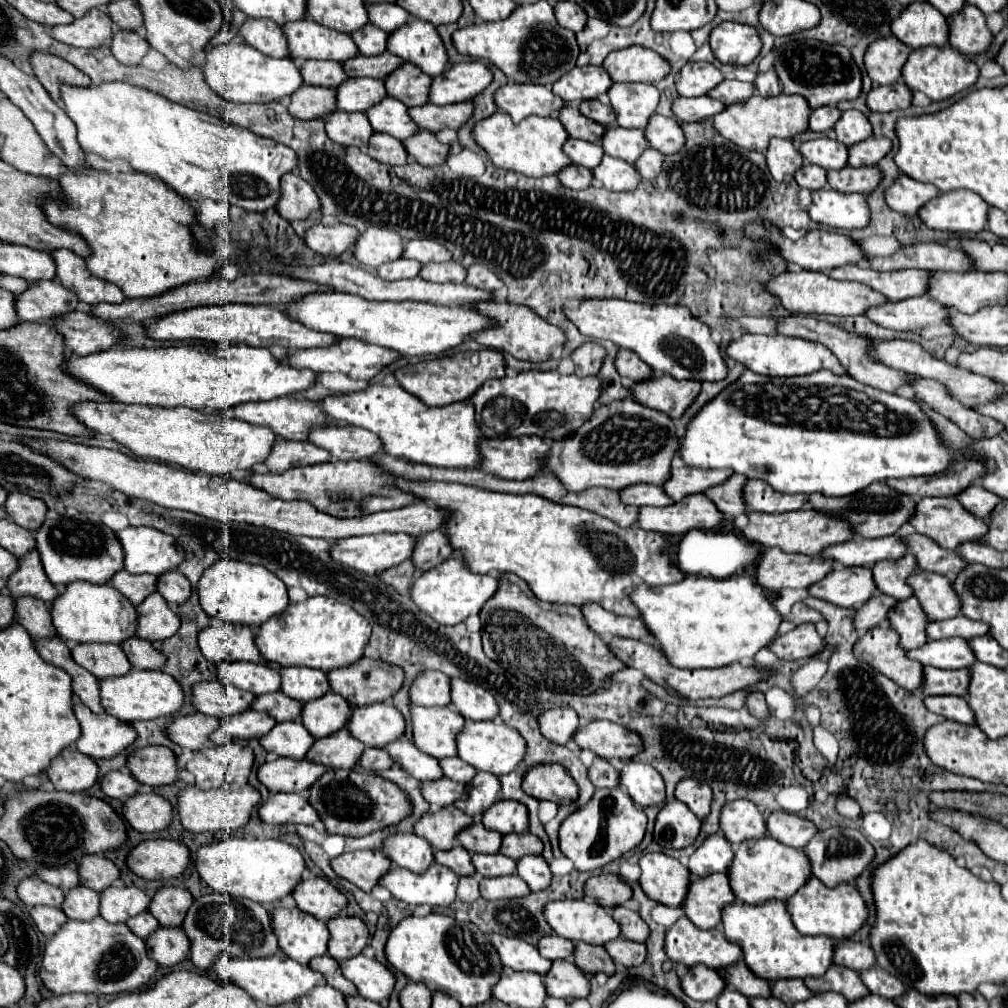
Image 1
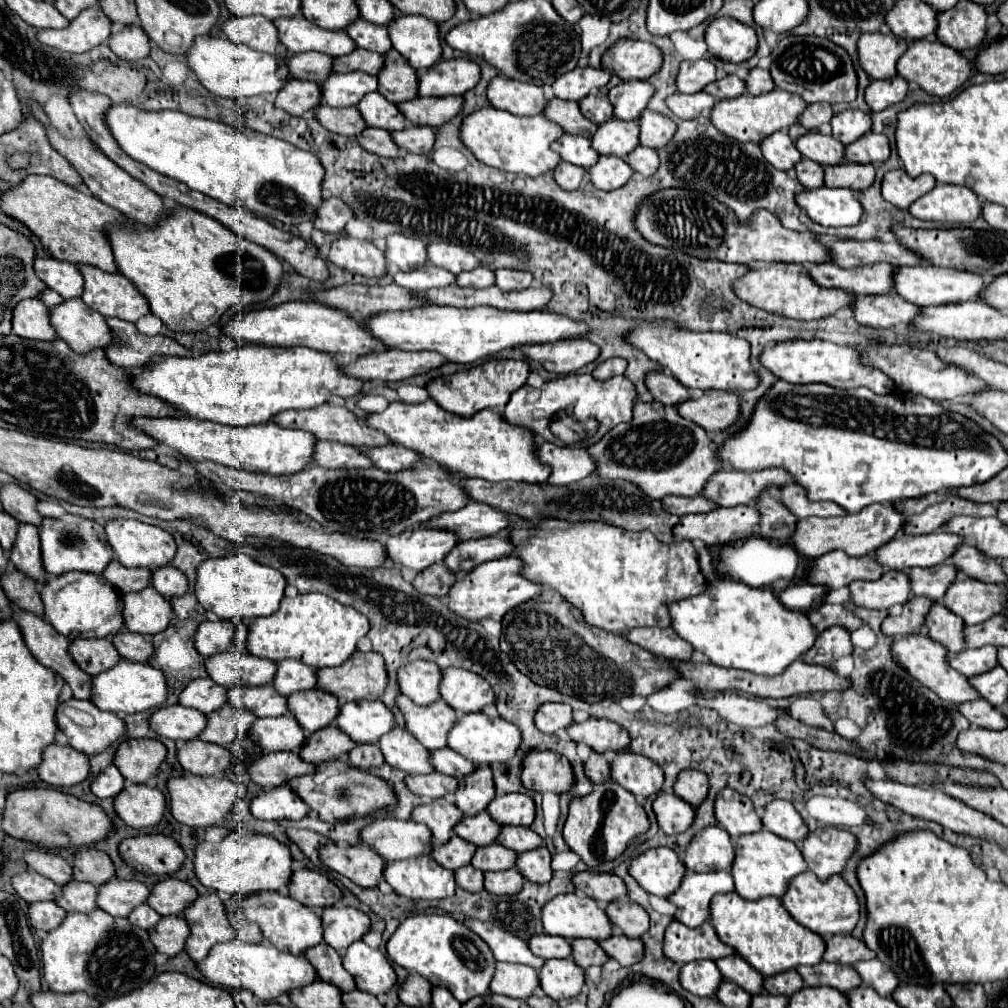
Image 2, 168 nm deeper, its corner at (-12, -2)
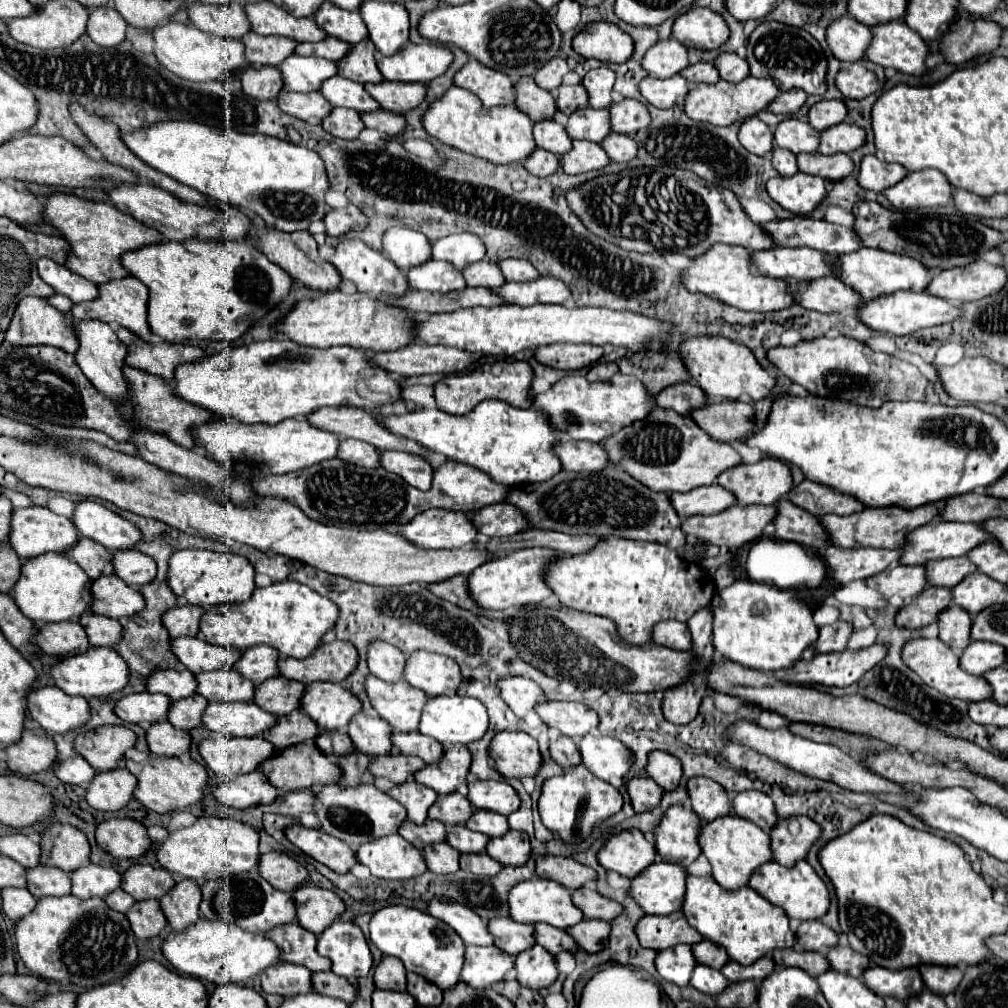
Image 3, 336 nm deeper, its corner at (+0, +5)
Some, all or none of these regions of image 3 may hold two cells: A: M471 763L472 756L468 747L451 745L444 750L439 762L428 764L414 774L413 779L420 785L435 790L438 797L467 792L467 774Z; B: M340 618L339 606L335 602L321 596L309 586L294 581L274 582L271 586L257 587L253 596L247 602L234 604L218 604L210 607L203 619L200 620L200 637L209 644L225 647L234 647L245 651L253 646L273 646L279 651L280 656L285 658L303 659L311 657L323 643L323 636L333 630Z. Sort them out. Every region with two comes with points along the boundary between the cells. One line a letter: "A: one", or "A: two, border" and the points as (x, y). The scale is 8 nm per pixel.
A: one
B: one

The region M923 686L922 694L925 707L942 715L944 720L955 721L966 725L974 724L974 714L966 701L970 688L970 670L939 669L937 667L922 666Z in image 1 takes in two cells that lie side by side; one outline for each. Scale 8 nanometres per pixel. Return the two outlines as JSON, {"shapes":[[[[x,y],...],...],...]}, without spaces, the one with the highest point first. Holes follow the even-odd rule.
{"shapes":[[[[922,666],[923,686],[919,693],[922,696],[951,695],[966,697],[970,688],[970,670],[939,669],[937,667]]],[[[935,695],[924,696],[923,698],[925,707],[931,713],[942,715],[944,720],[955,721],[956,723],[966,725],[974,724],[973,711],[969,708],[964,696]]]]}

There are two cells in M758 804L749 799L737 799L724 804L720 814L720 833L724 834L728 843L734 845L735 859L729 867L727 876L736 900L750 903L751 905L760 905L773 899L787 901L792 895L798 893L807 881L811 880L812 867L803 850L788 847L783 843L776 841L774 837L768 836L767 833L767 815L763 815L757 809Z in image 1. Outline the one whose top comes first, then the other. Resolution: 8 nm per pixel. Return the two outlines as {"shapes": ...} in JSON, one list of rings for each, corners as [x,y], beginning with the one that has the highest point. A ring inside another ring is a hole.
{"shapes":[[[[737,799],[724,804],[720,814],[720,833],[734,846],[749,839],[768,836],[767,815],[757,809],[758,804],[749,799]]],[[[774,837],[749,839],[734,846],[735,859],[729,867],[727,876],[736,900],[760,905],[773,899],[787,901],[798,893],[807,881],[811,880],[812,867],[803,850],[788,847],[776,841]]]]}

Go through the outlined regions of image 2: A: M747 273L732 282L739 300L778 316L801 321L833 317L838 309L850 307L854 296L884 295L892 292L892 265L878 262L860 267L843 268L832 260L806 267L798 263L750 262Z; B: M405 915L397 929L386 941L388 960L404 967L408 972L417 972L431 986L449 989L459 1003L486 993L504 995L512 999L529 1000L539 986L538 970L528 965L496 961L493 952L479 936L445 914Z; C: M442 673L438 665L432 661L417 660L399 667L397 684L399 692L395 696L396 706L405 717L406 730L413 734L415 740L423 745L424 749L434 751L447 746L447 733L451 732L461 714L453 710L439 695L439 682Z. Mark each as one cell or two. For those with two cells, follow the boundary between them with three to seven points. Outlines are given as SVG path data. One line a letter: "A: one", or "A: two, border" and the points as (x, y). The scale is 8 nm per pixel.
A: two, border (807, 267), (807, 275), (816, 284), (823, 287), (840, 288), (853, 296)
B: two, border (496, 961), (488, 985), (490, 991)
C: two, border (400, 694), (405, 694), (418, 704), (426, 704), (440, 699)

